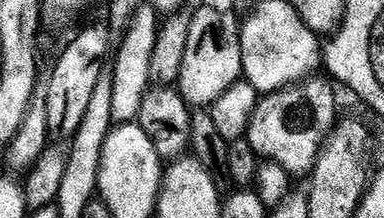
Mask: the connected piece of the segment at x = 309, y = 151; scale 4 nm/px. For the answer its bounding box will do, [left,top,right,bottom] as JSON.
[244,78,340,174]

